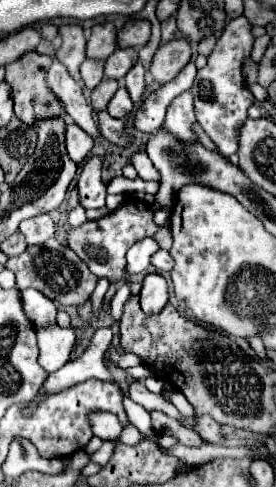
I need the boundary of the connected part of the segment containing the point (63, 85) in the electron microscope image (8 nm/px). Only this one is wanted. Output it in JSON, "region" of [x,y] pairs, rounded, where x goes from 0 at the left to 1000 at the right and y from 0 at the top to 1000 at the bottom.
{"region":[[[196,119],[181,144],[174,144],[174,164],[181,164],[181,181],[203,189],[203,197],[217,201],[225,214],[239,214],[239,230],[261,238],[261,246],[326,279],[355,279],[355,251],[341,242],[333,222],[319,218],[319,205],[297,189],[297,177],[261,164],[261,156],[239,148],[239,140]]]}

